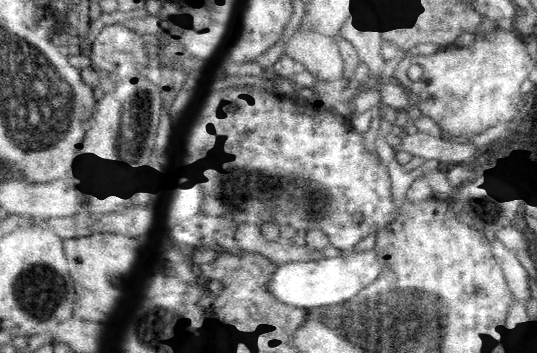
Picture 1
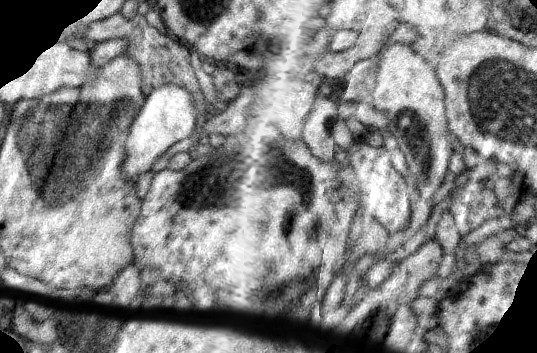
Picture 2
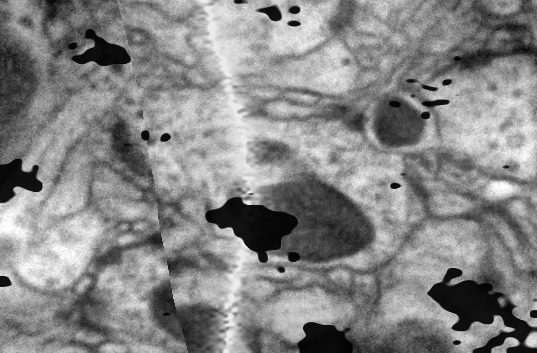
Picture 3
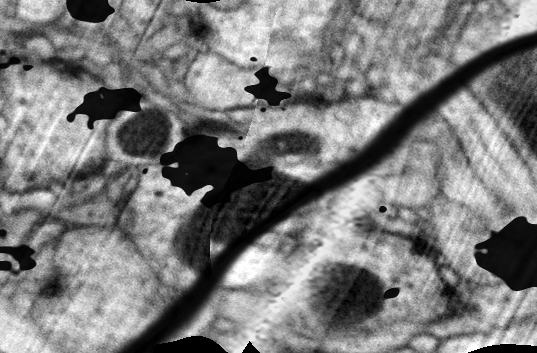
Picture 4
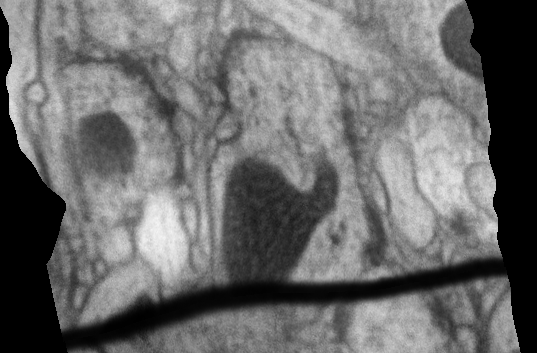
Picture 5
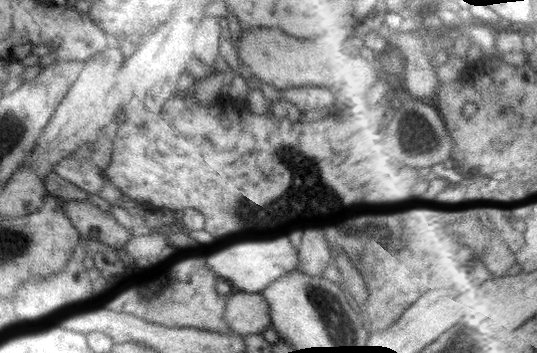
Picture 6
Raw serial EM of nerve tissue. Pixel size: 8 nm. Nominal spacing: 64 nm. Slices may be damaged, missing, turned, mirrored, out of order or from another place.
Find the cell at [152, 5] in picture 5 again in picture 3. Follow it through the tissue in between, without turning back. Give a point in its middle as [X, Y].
[73, 192]

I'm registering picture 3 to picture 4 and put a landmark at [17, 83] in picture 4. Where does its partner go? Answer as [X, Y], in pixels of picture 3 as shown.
[522, 76]

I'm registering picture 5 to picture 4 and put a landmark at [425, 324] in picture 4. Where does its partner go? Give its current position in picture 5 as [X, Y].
[56, 86]

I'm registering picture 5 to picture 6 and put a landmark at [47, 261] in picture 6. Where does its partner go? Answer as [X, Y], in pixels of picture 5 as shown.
[136, 4]

